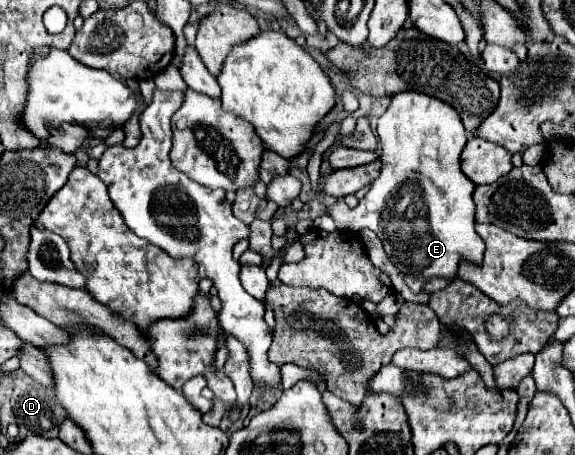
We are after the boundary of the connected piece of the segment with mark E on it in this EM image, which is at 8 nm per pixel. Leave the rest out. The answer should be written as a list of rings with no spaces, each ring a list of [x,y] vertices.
[[[401,92],[391,98],[391,106],[379,118],[377,134],[383,144],[379,156],[383,168],[379,178],[371,184],[369,192],[361,198],[357,208],[349,208],[345,202],[337,200],[333,206],[327,206],[325,212],[333,218],[337,230],[355,230],[369,228],[383,242],[385,254],[393,266],[403,274],[423,274],[425,278],[445,278],[455,280],[459,262],[469,262],[481,266],[485,242],[475,232],[475,202],[473,192],[475,184],[461,172],[461,152],[467,144],[467,132],[459,114],[445,102],[419,92]]]

